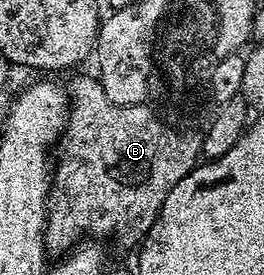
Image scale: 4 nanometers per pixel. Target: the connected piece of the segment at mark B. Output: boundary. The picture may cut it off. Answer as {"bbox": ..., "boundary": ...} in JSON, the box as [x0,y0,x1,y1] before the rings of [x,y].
{"bbox":[43,75,201,258],"boundary":[[[94,75],[91,76],[79,76],[72,82],[71,86],[69,84],[67,124],[57,144],[57,163],[53,168],[51,195],[47,205],[47,231],[43,234],[43,247],[55,258],[62,257],[64,254],[70,252],[84,237],[103,238],[99,236],[112,236],[121,247],[133,247],[132,249],[134,249],[142,241],[143,237],[146,236],[148,230],[151,229],[156,218],[158,218],[165,198],[169,198],[169,190],[173,190],[173,186],[177,186],[177,182],[181,182],[181,178],[185,178],[185,174],[189,174],[197,167],[197,160],[194,160],[194,157],[198,157],[201,152],[196,147],[196,139],[192,139],[191,136],[177,136],[174,132],[163,128],[162,124],[155,123],[155,120],[152,119],[149,106],[146,106],[144,103],[118,104],[117,102],[109,102],[109,98],[105,98],[105,90],[102,83]]]}

